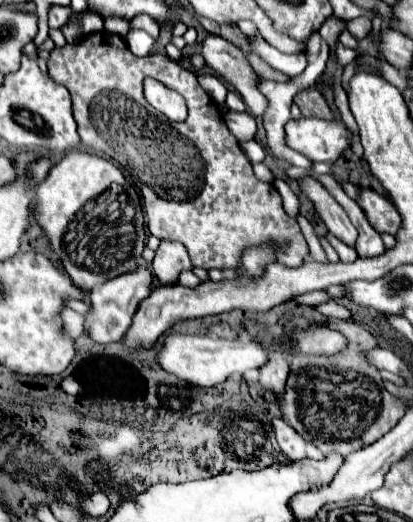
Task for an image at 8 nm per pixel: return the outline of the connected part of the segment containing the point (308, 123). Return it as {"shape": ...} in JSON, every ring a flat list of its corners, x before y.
{"shape":[[305,118,285,124,287,144,313,162,335,162,349,146,353,134,339,120]]}

